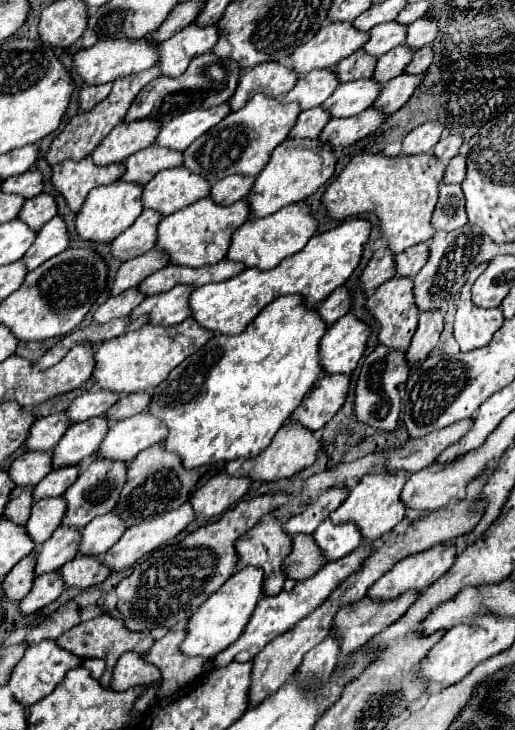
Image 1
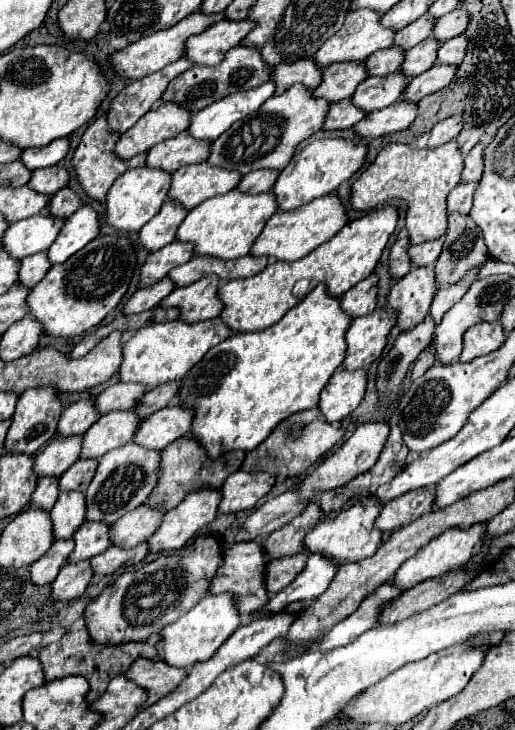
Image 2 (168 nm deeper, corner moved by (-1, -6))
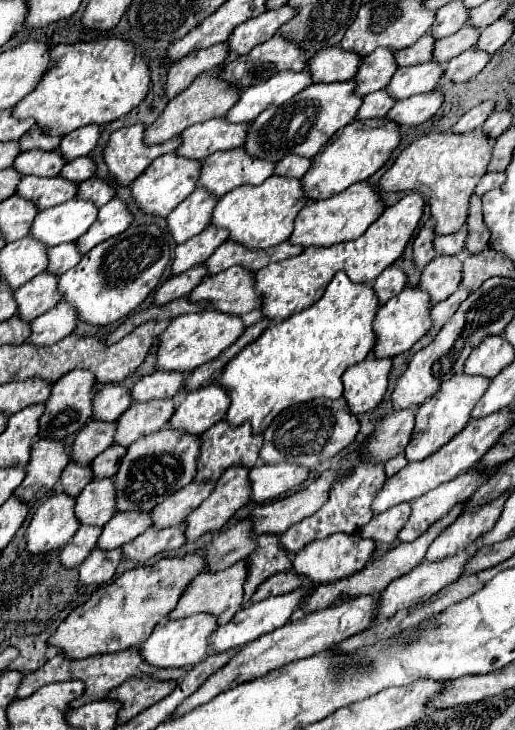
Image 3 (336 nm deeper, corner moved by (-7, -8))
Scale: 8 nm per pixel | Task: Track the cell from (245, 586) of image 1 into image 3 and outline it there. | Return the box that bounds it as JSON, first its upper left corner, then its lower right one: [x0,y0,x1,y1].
[141,612,217,668]

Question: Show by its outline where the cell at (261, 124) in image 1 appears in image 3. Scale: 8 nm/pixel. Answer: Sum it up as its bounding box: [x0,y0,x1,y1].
[243,82,361,164]

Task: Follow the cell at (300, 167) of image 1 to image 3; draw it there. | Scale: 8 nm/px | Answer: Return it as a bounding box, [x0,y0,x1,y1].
[301,118,399,202]

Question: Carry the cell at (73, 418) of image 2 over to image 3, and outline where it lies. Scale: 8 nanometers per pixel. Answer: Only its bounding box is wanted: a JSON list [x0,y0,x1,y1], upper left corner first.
[91,384,131,422]

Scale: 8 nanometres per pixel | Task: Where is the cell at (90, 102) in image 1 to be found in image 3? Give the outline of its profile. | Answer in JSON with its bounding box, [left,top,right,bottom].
[103,124,181,186]

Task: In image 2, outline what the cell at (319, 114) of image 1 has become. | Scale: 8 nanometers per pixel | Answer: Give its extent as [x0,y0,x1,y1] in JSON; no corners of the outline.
[325,100,367,130]

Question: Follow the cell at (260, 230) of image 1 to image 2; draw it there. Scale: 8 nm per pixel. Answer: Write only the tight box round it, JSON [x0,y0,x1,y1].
[251,192,349,262]

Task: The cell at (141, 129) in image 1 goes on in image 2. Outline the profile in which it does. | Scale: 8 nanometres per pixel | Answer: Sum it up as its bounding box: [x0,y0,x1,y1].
[115,102,191,158]

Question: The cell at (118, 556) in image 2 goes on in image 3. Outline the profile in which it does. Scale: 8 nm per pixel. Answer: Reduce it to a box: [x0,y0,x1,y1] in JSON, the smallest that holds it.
[121,524,185,564]

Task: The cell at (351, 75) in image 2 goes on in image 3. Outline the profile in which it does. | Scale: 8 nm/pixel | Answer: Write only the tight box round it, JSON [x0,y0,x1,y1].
[353,48,397,96]

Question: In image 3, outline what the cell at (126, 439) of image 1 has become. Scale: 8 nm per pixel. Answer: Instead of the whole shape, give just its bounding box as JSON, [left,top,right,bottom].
[169,384,229,434]

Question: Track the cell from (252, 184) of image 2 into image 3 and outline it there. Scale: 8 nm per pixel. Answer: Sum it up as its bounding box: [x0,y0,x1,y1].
[275,156,309,178]

